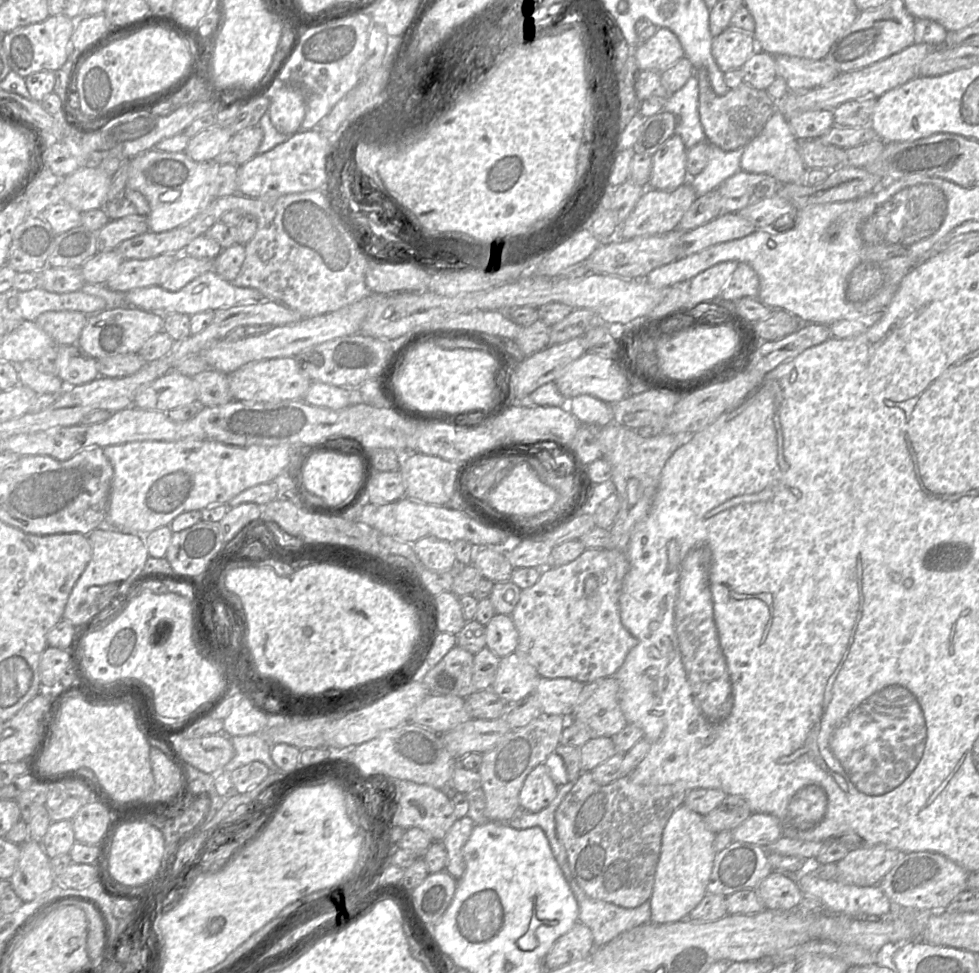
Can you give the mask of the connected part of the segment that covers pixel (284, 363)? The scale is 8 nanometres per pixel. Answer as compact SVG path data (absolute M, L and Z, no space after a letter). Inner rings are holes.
M294 357L251 362L227 376L233 400L242 402L280 402L303 399L312 383L299 369Z

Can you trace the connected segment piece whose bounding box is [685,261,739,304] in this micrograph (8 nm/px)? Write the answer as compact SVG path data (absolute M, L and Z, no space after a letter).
M736 261L718 263L692 278L685 285L690 294L690 304L717 298L738 264Z

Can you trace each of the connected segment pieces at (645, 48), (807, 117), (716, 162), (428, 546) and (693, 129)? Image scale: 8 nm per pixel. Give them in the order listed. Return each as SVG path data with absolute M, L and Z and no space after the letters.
M667 28L657 32L633 51L639 71L664 72L684 57L684 50L678 37Z
M828 110L807 111L789 119L795 137L801 142L824 135L833 125L833 112Z
M710 144L706 167L696 176L688 178L688 182L697 196L700 197L717 189L725 180L741 170L740 161L743 151L744 147L724 151L716 145Z
M423 537L412 545L420 562L430 570L446 571L456 564L456 555L450 542Z
M695 73L688 79L682 88L670 95L664 101L663 109L675 116L675 133L681 137L687 150L706 141L706 135L704 134L699 116L699 82Z

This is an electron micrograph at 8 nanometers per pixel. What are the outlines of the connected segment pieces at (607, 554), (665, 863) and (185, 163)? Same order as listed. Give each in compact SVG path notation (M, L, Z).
M614 548L586 549L572 562L541 569L538 581L522 589L511 613L518 631L515 653L535 667L542 678L570 678L583 684L615 675L638 641L620 619L619 596L628 571L625 551Z
M682 804L667 821L662 834L660 857L655 873L654 886L650 897L651 921L655 924L678 922L686 919L690 912L707 894L707 886L713 868L716 851L714 839L716 834L707 829L703 816Z
M151 149L149 151L146 151L136 156L132 160L130 160L126 188L140 192L146 198L149 204L149 214L146 217L149 231L160 233L160 232L172 230L176 227L179 227L181 225L188 223L189 221L194 219L197 215L199 215L201 212L203 212L208 207L208 205L215 199L214 197L214 179L216 175L216 166L220 166L220 165L216 164L215 162L196 162L192 160L186 154L186 152L164 152L164 151L158 151L156 149Z

